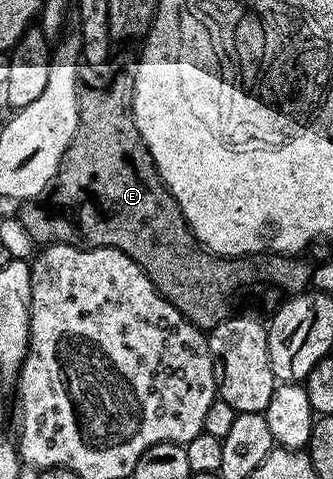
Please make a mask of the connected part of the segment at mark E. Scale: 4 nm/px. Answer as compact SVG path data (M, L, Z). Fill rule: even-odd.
M127 70L122 72L107 88L86 88L83 87L78 94L78 129L72 138L72 142L68 146L68 150L64 154L64 158L58 167L58 174L54 178L52 187L45 193L44 199L35 198L27 200L21 205L22 208L16 212L16 219L22 223L24 230L28 230L28 234L33 238L35 245L49 246L51 244L72 244L75 246L85 246L88 248L115 248L124 254L128 254L128 258L132 258L132 262L136 262L136 266L140 266L140 270L144 270L144 274L152 282L152 286L156 286L156 290L166 301L172 306L176 306L176 310L180 310L180 314L184 314L184 318L192 321L197 328L209 330L215 328L220 322L229 320L231 316L239 311L238 308L245 302L249 296L259 296L262 300L270 300L275 296L275 301L281 302L291 296L298 296L301 292L307 291L311 287L312 264L298 254L279 254L277 252L265 251L261 254L252 256L217 256L215 252L210 252L202 247L202 244L192 234L192 230L187 226L184 214L180 210L180 206L176 202L176 198L172 198L172 194L166 189L165 184L158 177L158 171L154 165L152 154L142 142L142 135L138 132L138 127L134 121L134 74L133 71Z

